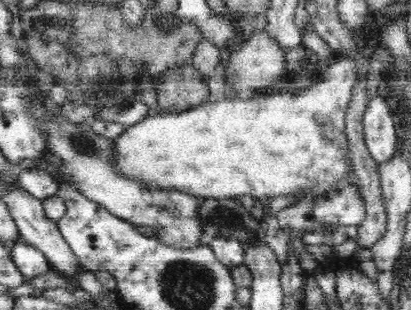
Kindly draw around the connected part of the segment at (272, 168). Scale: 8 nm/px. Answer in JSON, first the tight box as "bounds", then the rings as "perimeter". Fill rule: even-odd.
{"bounds":[114,57,361,200],"perimeter":[[[337,57],[331,61],[329,68],[317,80],[305,90],[295,93],[295,90],[289,88],[291,84],[286,85],[284,82],[273,89],[266,91],[257,91],[249,98],[235,97],[233,99],[224,98],[217,102],[207,101],[198,104],[196,107],[178,113],[160,113],[158,116],[145,117],[141,122],[127,127],[125,132],[115,139],[114,152],[116,152],[115,167],[129,179],[135,179],[147,187],[159,187],[159,189],[177,189],[187,195],[198,196],[199,199],[231,199],[236,196],[251,196],[260,200],[267,197],[279,196],[297,196],[297,192],[301,190],[301,196],[312,196],[315,199],[325,196],[325,192],[329,192],[329,188],[333,188],[343,177],[352,178],[357,181],[353,169],[351,169],[351,159],[349,159],[349,146],[346,128],[346,112],[349,103],[352,100],[352,94],[360,83],[359,77],[361,68],[356,60],[351,57]]]}

